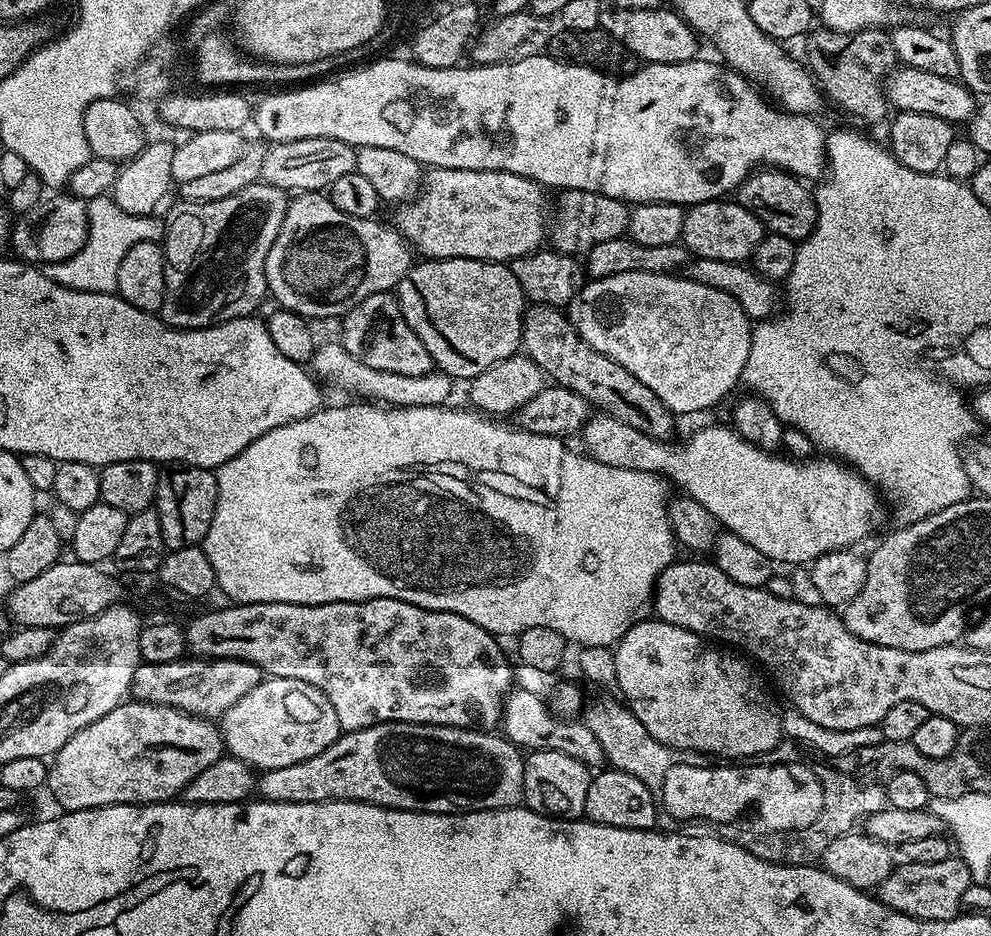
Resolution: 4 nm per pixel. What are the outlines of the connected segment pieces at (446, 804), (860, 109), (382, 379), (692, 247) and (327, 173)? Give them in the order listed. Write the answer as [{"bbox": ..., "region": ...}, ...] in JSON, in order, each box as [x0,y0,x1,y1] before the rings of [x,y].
[{"bbox":[256,722,525,812],"region":[[[382,722],[374,726],[366,726],[362,730],[354,730],[340,735],[339,738],[322,754],[314,754],[314,758],[306,758],[306,762],[294,762],[294,766],[270,768],[259,773],[256,792],[270,802],[326,802],[327,800],[349,800],[373,804],[383,808],[397,808],[403,812],[477,812],[478,810],[494,810],[495,808],[519,808],[524,799],[524,757],[525,753],[517,748],[507,736],[492,730],[478,728],[455,728],[454,726],[438,726],[437,724],[415,724],[414,722]]]},{"bbox":[806,27,898,124],"region":[[[817,27],[807,37],[806,67],[812,73],[825,97],[852,116],[876,124],[890,112],[886,95],[886,78],[891,76],[898,61],[891,35],[882,28],[867,28],[857,32],[836,32],[833,28]]]},{"bbox":[310,343,454,408],"region":[[[321,343],[310,361],[310,368],[317,377],[330,380],[348,390],[357,392],[357,397],[369,398],[384,406],[394,408],[440,408],[452,396],[454,381],[439,370],[426,374],[393,374],[390,370],[373,370],[366,362],[358,362],[354,354],[344,349],[343,343]]]},{"bbox":[680,198,765,264],"region":[[[721,198],[693,204],[685,211],[680,240],[693,257],[739,264],[751,257],[765,235],[764,224],[753,212],[746,210],[746,206],[737,204],[732,198]]]},{"bbox":[262,138,356,194],"region":[[[298,138],[277,144],[269,143],[262,158],[263,183],[289,194],[324,192],[342,174],[356,170],[356,148],[338,138]]]}]

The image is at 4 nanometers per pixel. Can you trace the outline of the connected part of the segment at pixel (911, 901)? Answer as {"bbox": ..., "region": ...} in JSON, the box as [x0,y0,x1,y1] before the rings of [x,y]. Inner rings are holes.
{"bbox":[878,858,974,920],"region":[[[949,858],[942,862],[900,862],[893,867],[891,874],[880,883],[878,898],[886,906],[907,916],[923,920],[949,920],[961,915],[964,895],[974,881],[963,860]]]}

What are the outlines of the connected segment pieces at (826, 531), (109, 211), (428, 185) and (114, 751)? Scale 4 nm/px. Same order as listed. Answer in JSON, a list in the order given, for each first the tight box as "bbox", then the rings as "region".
[{"bbox":[582,414,884,566],"region":[[[603,414],[591,415],[584,424],[582,429],[582,437],[584,436],[583,451],[589,457],[598,462],[602,462],[607,468],[621,468],[622,470],[642,470],[653,476],[662,476],[665,481],[677,484],[679,491],[683,495],[694,498],[694,502],[702,502],[702,506],[706,506],[706,510],[710,510],[710,514],[714,514],[714,518],[727,531],[734,533],[738,538],[742,538],[742,542],[750,542],[750,546],[755,546],[761,554],[766,554],[766,558],[770,558],[777,565],[788,564],[787,566],[808,566],[813,560],[817,560],[822,554],[833,552],[839,548],[855,549],[856,544],[860,544],[880,523],[884,520],[884,508],[880,505],[881,497],[878,495],[877,489],[869,484],[859,472],[853,470],[847,463],[841,462],[831,455],[824,454],[817,458],[810,458],[806,461],[793,460],[784,454],[776,452],[767,452],[764,448],[759,448],[757,444],[746,442],[731,427],[725,428],[700,428],[693,434],[689,440],[684,440],[681,444],[672,444],[668,440],[659,440],[650,434],[642,434],[642,430],[634,430],[634,426],[626,426],[626,422],[618,422],[618,418],[606,416]]]},{"bbox":[43,195,164,292],"region":[[[111,195],[99,196],[93,200],[87,201],[88,206],[88,237],[82,246],[82,250],[78,250],[78,254],[74,254],[74,258],[66,258],[57,264],[43,265],[43,272],[54,282],[58,282],[67,288],[74,290],[82,290],[83,292],[116,292],[116,283],[118,282],[118,266],[122,266],[122,258],[126,258],[126,250],[130,250],[130,246],[138,246],[138,242],[146,242],[147,240],[155,240],[157,242],[164,239],[164,220],[155,215],[135,216],[128,214],[117,206]]]},{"bbox":[394,168,550,262],"region":[[[428,168],[420,191],[415,197],[401,203],[395,209],[394,227],[421,257],[430,260],[446,258],[470,258],[511,262],[520,256],[537,251],[546,240],[546,221],[550,216],[544,201],[546,189],[543,184],[518,174],[486,170],[454,170],[453,168]]]},{"bbox":[46,699,225,812],"region":[[[129,699],[110,710],[110,714],[78,730],[78,734],[74,734],[74,738],[51,757],[46,792],[61,804],[64,812],[115,804],[163,804],[179,797],[193,778],[202,774],[206,766],[214,766],[225,752],[224,739],[213,721],[170,706]]]}]

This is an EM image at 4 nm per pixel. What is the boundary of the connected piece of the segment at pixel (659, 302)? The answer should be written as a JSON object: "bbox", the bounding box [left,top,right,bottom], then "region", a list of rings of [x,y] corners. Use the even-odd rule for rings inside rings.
{"bbox":[566,272,754,414],"region":[[[631,272],[630,274],[614,274],[610,278],[601,280],[589,279],[571,304],[567,305],[566,315],[576,327],[578,335],[586,342],[590,342],[590,346],[594,346],[594,350],[598,350],[598,354],[606,354],[606,358],[614,358],[614,362],[618,362],[618,366],[630,370],[630,374],[634,374],[634,378],[638,378],[638,382],[645,384],[649,390],[654,390],[654,394],[658,394],[658,398],[662,398],[662,402],[666,402],[666,406],[673,414],[704,412],[707,408],[714,407],[719,400],[726,399],[731,394],[732,387],[741,383],[746,358],[750,358],[752,349],[754,324],[742,310],[742,306],[738,306],[738,302],[734,298],[730,298],[730,294],[722,294],[722,290],[714,290],[714,286],[702,286],[680,274]]]}

